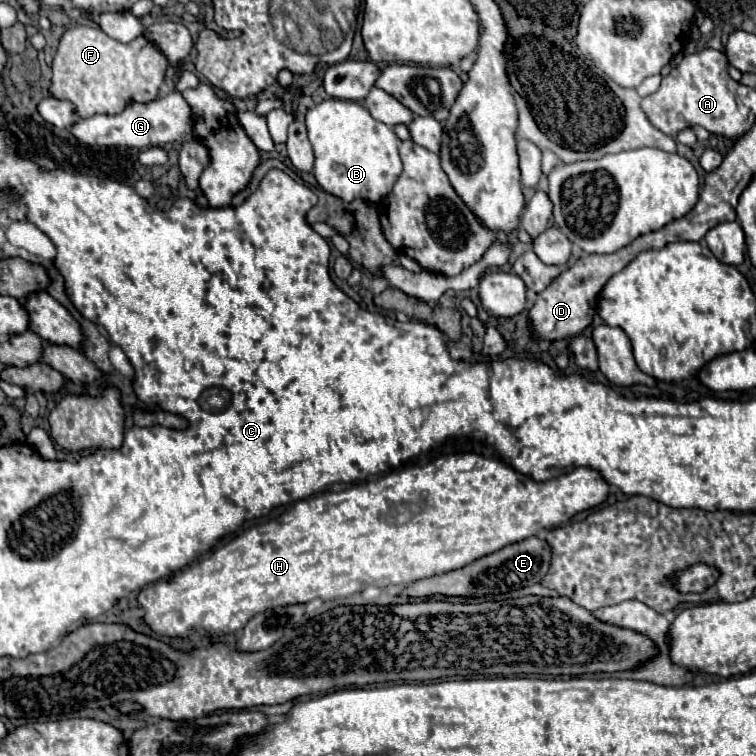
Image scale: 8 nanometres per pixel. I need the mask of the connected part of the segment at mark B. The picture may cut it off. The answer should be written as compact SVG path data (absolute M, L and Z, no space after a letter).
M326 99L306 113L308 139L314 147L314 175L320 187L350 203L354 199L378 201L390 193L390 187L402 173L398 155L400 139L382 121L376 121L366 107L356 101Z

